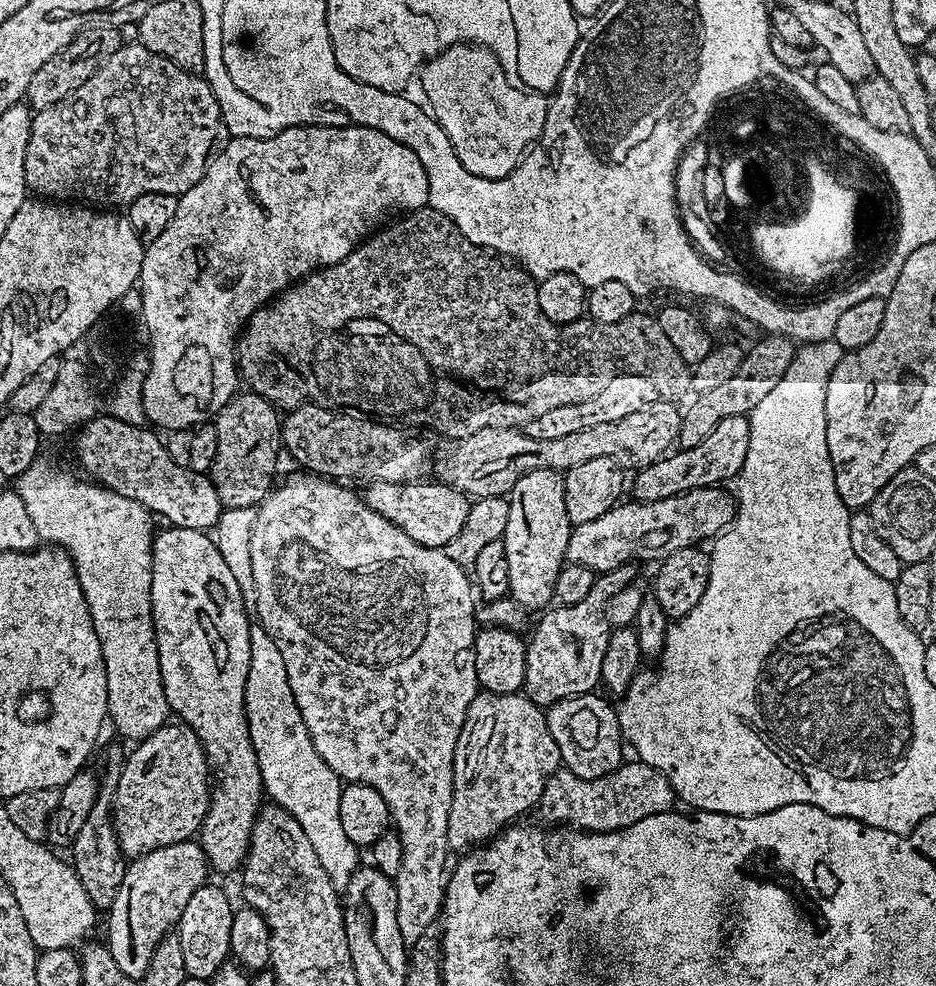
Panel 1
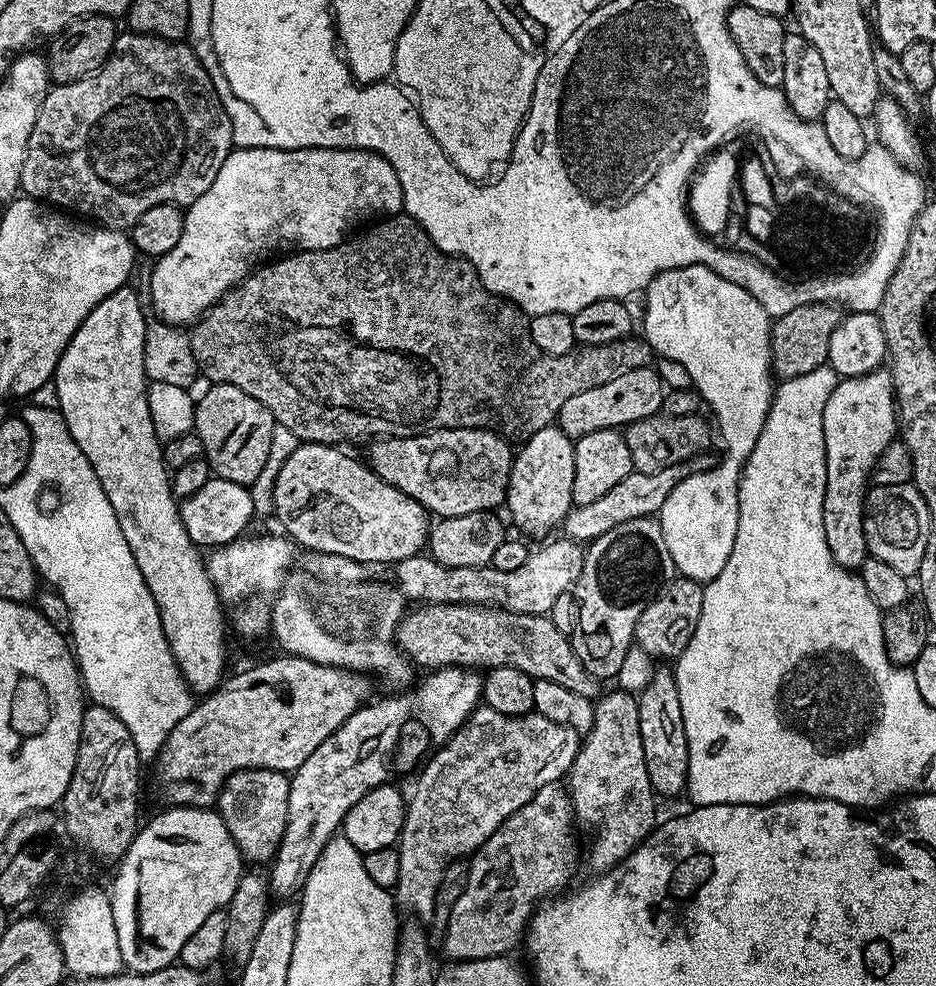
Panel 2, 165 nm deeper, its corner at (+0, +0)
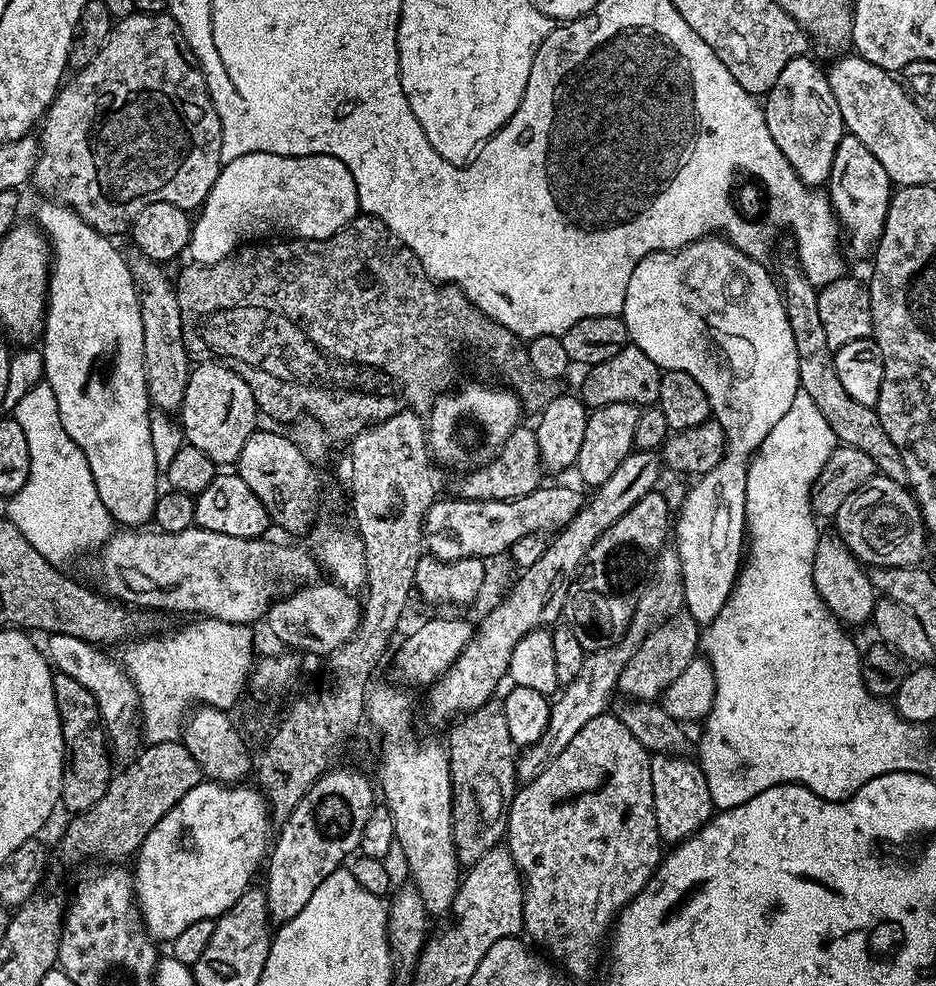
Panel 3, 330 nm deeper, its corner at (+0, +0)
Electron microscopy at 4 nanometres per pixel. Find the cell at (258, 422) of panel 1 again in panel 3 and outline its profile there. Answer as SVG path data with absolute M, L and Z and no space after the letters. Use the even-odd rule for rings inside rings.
M200 362L189 371L186 394L178 409L178 423L185 441L198 446L206 458L218 466L235 465L242 454L242 446L246 446L246 438L257 431L256 416L258 409L254 394L234 370L225 364Z

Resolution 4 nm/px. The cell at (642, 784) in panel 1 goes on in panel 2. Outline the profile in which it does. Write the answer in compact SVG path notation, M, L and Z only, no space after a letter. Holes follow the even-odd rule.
M559 783L547 784L530 798L530 802L526 802L526 806L510 814L510 818L490 834L487 842L476 849L468 864L466 890L462 890L462 898L454 902L448 924L442 929L444 952L449 961L503 957L511 953L511 948L519 940L521 943L528 922L541 901L560 890L555 888L562 887L572 876L572 867L576 864L576 840L572 837L572 828L574 813L567 791Z

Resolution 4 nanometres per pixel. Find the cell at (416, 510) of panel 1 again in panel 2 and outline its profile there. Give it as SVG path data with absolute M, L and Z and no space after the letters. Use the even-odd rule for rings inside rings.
M307 442L301 443L296 447L300 448L294 449L281 462L280 469L276 472L276 481L272 484L272 508L276 511L276 516L280 519L281 526L285 528L283 531L286 533L287 539L295 542L299 547L301 544L302 547L309 548L309 553L350 558L365 566L371 566L371 564L389 564L389 566L395 566L400 561L411 556L419 556L425 551L430 531L430 513L419 502L407 496L402 490L390 486L377 472L372 471L371 467L363 459L360 459L361 461L355 460L354 457L340 452L344 450L341 450L339 447L330 444L309 444Z

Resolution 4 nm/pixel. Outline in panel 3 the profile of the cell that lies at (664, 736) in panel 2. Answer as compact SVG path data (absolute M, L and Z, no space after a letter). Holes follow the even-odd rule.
M687 755L652 756L650 782L654 790L654 818L658 822L661 841L675 846L690 838L703 824L714 815L714 805L710 798L710 786L706 786L704 771L695 759L688 760Z

